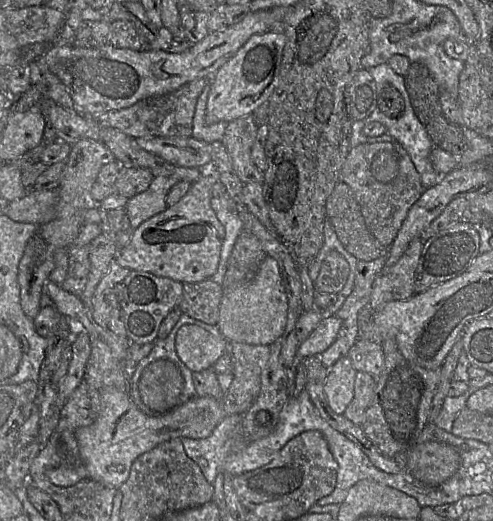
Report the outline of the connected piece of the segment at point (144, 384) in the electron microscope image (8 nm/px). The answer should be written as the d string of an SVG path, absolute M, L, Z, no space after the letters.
M182 313L171 333L164 340L156 339L151 352L135 365L135 369L129 377L128 393L135 405L144 414L149 416L164 415L177 406L197 397L194 385L194 374L179 358L175 348L175 337L181 326L196 324L205 328L209 325L201 320Z

